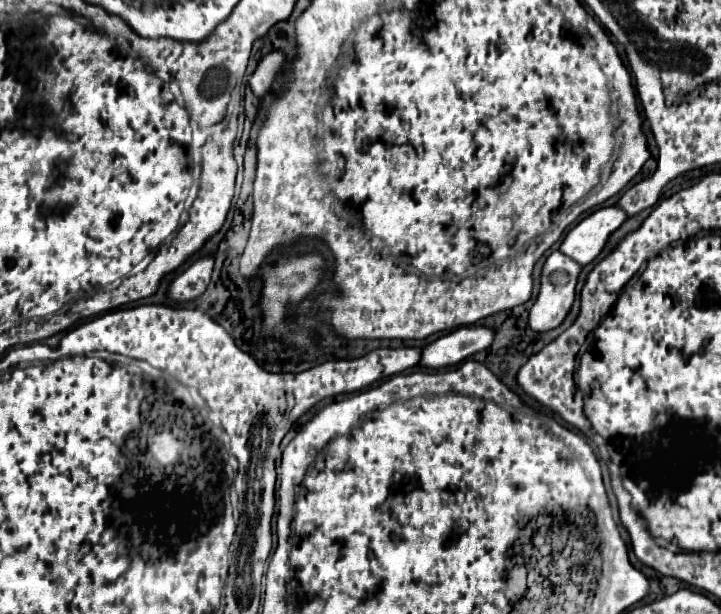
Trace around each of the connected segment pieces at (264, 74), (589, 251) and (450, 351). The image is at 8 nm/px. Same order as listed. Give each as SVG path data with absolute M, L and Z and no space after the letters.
M272 51L258 63L258 67L250 79L250 87L258 97L262 97L268 91L268 87L276 79L276 75L282 71L282 65L284 65L282 51Z
M602 207L568 231L566 239L560 245L560 251L582 265L588 265L602 253L608 237L626 219L628 215L620 207Z
M460 327L454 333L442 335L422 351L420 365L428 369L444 369L462 363L470 355L484 351L494 341L492 327Z

